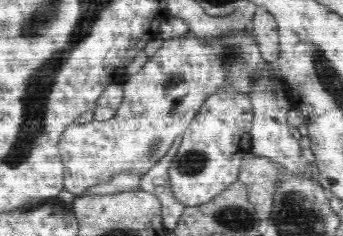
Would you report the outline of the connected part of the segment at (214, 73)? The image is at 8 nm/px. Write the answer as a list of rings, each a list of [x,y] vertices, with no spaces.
[[[246,30],[231,33],[219,40],[204,42],[191,32],[169,37],[163,46],[149,58],[136,73],[127,75],[121,82],[124,99],[118,106],[115,116],[106,121],[91,121],[85,124],[70,124],[58,140],[60,155],[64,164],[64,188],[76,196],[85,194],[90,186],[106,183],[117,173],[137,173],[143,176],[148,169],[161,160],[171,148],[179,134],[183,134],[195,118],[206,98],[221,90],[235,90],[236,94],[249,95],[261,78],[268,79],[268,94],[277,94],[279,78],[276,67],[263,59],[256,38]]]

